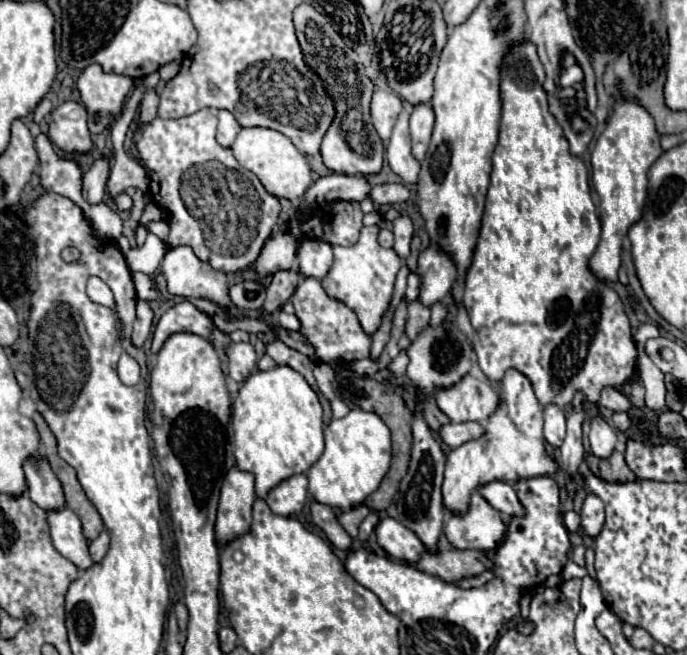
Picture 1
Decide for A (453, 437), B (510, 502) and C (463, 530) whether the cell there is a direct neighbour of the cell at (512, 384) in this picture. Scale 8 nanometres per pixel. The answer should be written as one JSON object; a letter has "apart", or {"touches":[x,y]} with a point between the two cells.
{"A":{"touches":[471,440]},"B":{"touches":[494,480]},"C":{"touches":[468,507]}}

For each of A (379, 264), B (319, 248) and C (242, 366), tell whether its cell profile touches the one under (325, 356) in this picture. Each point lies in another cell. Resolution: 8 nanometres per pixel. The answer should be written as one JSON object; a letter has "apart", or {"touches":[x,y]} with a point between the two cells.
{"A":{"touches":[346,306]},"B":{"touches":[311,277]},"C":"apart"}

